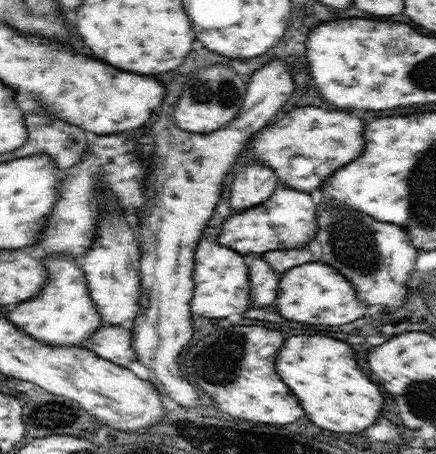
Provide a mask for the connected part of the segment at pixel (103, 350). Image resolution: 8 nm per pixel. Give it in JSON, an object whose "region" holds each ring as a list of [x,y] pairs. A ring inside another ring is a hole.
{"region":[[[121,325],[98,327],[84,344],[100,358],[123,367],[130,367],[130,360],[136,359],[132,346],[132,330]]]}

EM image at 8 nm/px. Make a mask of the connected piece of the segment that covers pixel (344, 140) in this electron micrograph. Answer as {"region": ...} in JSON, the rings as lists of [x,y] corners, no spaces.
{"region":[[[304,106],[296,110],[287,109],[287,112],[282,112],[277,119],[272,120],[262,130],[255,132],[251,142],[241,152],[240,162],[244,166],[252,166],[254,161],[260,161],[262,166],[270,166],[270,170],[274,170],[280,185],[311,193],[320,188],[324,180],[338,171],[338,168],[358,158],[362,150],[364,150],[364,122],[360,118],[346,114],[346,112],[330,112],[330,110],[322,110],[316,106]]]}

